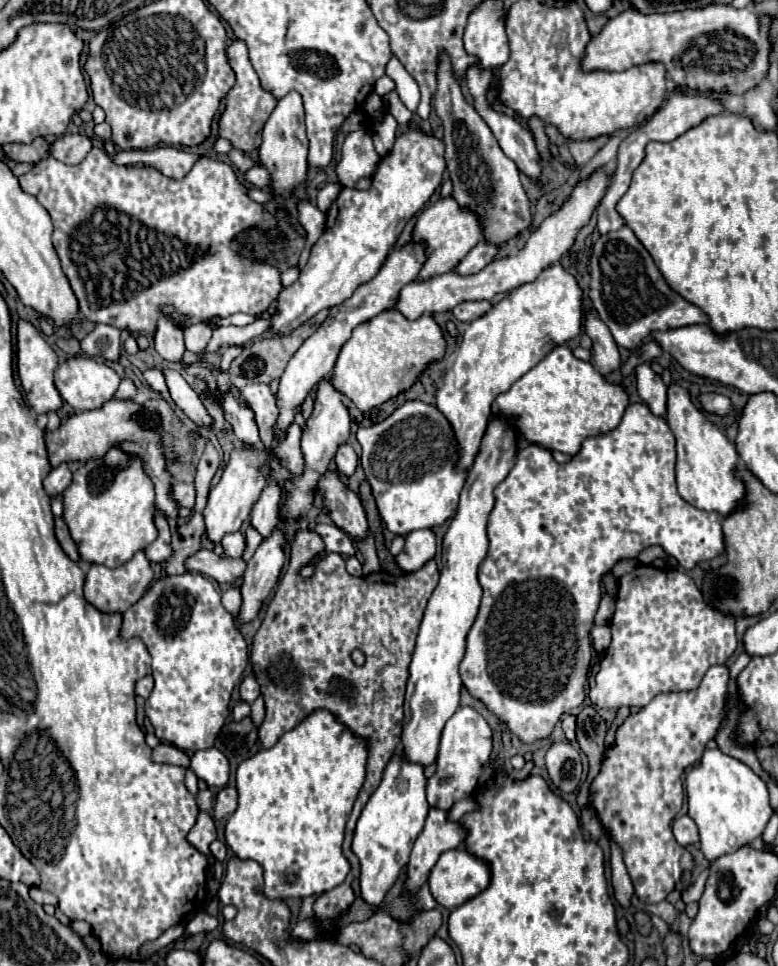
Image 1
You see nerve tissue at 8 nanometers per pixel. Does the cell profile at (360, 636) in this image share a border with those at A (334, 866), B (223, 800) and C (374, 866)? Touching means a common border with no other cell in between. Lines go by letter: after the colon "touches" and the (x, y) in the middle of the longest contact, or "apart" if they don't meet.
A: touches (358, 791)
B: apart
C: touches (360, 814)

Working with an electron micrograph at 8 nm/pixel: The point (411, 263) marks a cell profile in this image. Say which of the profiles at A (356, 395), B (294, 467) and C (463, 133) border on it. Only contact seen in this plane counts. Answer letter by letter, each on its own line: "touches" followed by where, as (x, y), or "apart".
A: touches (351, 334)
B: touches (286, 433)
C: apart

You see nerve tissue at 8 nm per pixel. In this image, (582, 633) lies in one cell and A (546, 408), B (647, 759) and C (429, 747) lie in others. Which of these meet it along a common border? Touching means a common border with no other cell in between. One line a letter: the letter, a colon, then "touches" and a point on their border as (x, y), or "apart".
A: touches (603, 432)
B: apart
C: touches (494, 501)

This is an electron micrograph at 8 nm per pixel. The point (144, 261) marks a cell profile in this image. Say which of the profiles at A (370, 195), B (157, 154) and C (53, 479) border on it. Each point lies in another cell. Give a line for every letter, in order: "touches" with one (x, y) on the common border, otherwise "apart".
A: touches (276, 297)
B: touches (156, 168)
C: apart

